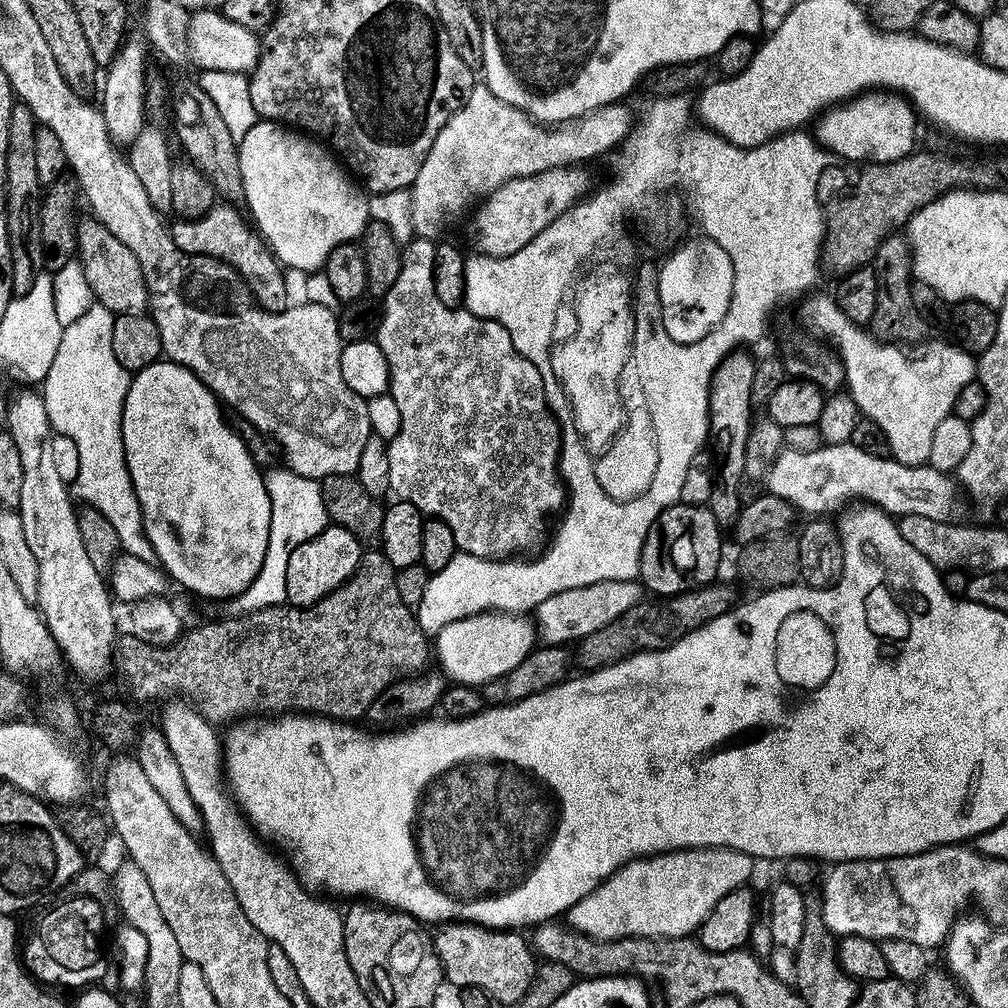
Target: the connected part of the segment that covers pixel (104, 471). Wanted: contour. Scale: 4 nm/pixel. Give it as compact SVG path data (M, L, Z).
M94 302L94 310L88 308L76 322L62 328L58 354L54 354L56 368L51 368L52 372L56 372L56 380L43 380L42 395L46 414L56 412L56 416L52 416L51 420L56 420L56 424L64 428L64 434L68 432L64 440L76 443L76 464L80 467L80 473L76 476L76 488L85 500L83 503L100 511L109 520L110 526L114 526L114 530L117 531L121 549L127 555L148 560L152 548L148 545L147 538L140 533L144 528L144 520L140 517L140 504L136 501L136 492L132 489L132 476L128 473L127 462L124 461L126 440L116 440L116 416L122 420L126 416L126 404L121 402L120 396L129 399L124 392L124 373L129 369L120 372L120 368L116 368L120 359L112 360L116 352L108 352L108 336L114 334L116 325L116 322L110 322L113 315L110 310L102 310L102 305Z

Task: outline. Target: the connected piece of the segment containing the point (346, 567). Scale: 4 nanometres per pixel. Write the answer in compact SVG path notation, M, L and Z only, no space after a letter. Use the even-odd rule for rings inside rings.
M325 527L315 539L298 546L294 554L290 554L290 562L286 566L287 603L298 608L309 608L311 604L317 604L322 597L350 579L360 565L361 555L361 541L350 534L350 530Z

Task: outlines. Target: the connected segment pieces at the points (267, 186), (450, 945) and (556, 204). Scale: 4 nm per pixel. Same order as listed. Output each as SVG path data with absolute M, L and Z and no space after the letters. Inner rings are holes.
M257 122L248 133L242 136L238 144L240 153L240 173L244 183L243 199L248 200L248 208L264 220L264 224L274 231L280 232L284 240L292 240L284 248L284 256L292 268L300 272L312 272L323 269L328 260L330 250L339 244L347 244L363 237L364 229L370 223L368 201L347 180L345 169L335 164L323 147L315 148L309 137L297 134L276 122Z
M463 921L445 924L437 932L439 933L432 938L433 948L443 964L445 981L449 985L454 984L456 988L480 987L495 1003L500 1002L508 1006L514 1006L529 990L538 969L538 962L521 933L514 930L484 928L476 924L465 924Z
M576 166L552 168L535 176L506 181L479 201L472 220L477 253L485 256L514 256L542 230L553 227L556 219L576 200L588 180ZM480 208L480 209L479 209Z

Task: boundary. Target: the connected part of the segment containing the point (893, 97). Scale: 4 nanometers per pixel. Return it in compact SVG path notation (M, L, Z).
M868 90L847 102L829 107L815 121L814 137L816 143L833 157L873 160L871 163L876 166L892 166L896 159L914 151L916 120L918 116L913 105L903 95L892 90Z

